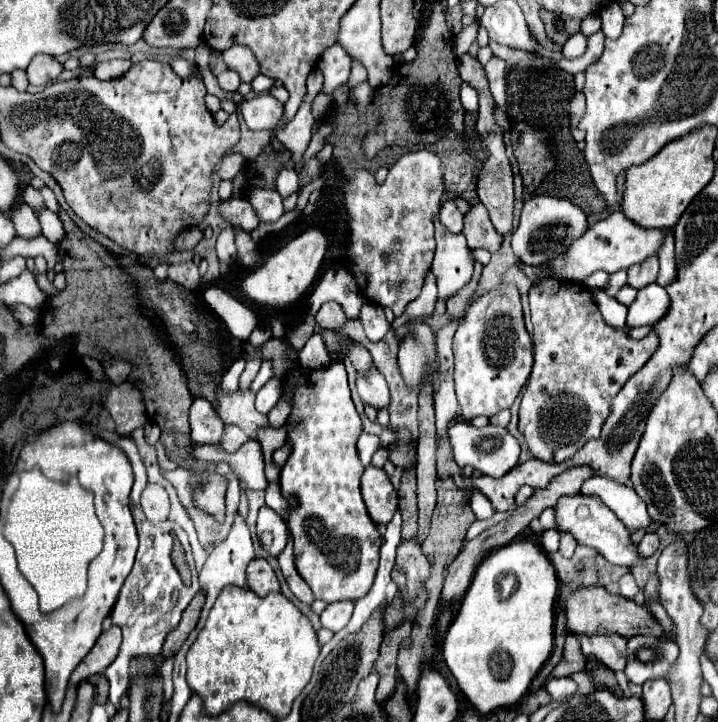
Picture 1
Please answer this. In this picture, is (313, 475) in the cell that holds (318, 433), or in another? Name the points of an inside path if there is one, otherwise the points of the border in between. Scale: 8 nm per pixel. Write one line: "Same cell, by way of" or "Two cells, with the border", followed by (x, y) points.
Same cell, by way of (312, 452)

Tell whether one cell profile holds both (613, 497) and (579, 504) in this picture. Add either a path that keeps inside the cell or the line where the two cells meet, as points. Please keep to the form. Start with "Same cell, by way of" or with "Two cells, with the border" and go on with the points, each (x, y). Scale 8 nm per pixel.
Two cells, with the border (580, 493), (597, 495), (598, 499), (601, 499), (603, 504), (608, 506), (617, 515), (617, 518), (632, 531)

